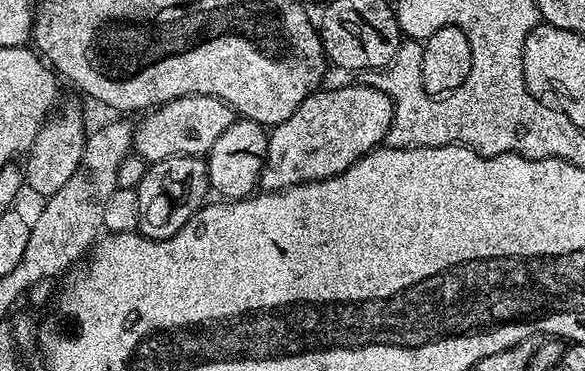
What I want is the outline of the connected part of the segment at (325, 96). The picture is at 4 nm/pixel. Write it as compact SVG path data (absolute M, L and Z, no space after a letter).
M355 84L356 86L340 86L337 90L317 89L290 116L290 120L282 120L282 124L271 127L268 135L268 147L264 157L264 167L260 173L261 191L285 190L303 182L320 182L323 178L338 176L346 168L350 168L359 158L372 153L387 139L388 129L392 123L392 101L386 92L373 86Z

